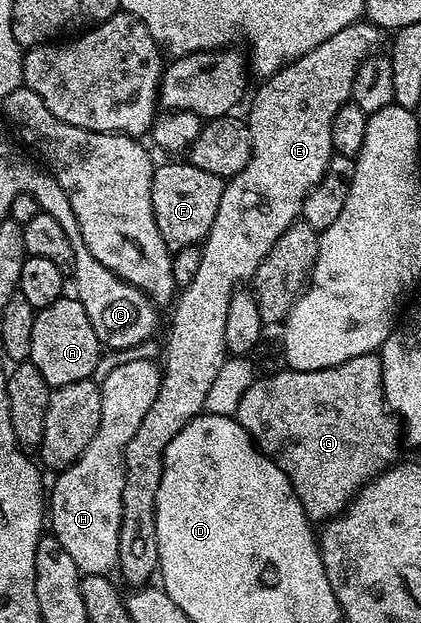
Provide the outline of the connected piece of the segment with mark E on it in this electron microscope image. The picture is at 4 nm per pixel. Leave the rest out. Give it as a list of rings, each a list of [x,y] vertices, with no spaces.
[[[359,20],[348,28],[340,28],[336,36],[324,40],[324,44],[312,48],[312,52],[300,56],[296,61],[285,63],[281,70],[265,79],[250,102],[250,115],[244,118],[252,140],[250,159],[235,178],[225,183],[220,208],[216,208],[216,220],[212,220],[212,228],[200,246],[200,268],[192,284],[181,287],[173,303],[174,315],[170,318],[170,331],[166,334],[166,366],[164,362],[160,370],[162,384],[148,412],[144,412],[136,434],[132,440],[128,440],[124,456],[124,494],[116,567],[117,573],[122,573],[123,580],[127,582],[127,587],[141,588],[153,579],[150,577],[158,574],[156,492],[160,488],[162,453],[168,448],[172,436],[176,436],[176,432],[180,432],[188,420],[205,411],[208,388],[212,388],[216,372],[220,372],[227,360],[224,328],[228,320],[228,304],[236,293],[234,285],[237,282],[249,283],[258,271],[258,264],[274,249],[278,237],[290,225],[299,221],[304,200],[309,196],[311,188],[324,176],[330,159],[336,153],[332,144],[334,114],[345,102],[351,101],[358,65],[377,51],[374,49],[381,38],[384,38],[383,31],[369,20]]]

